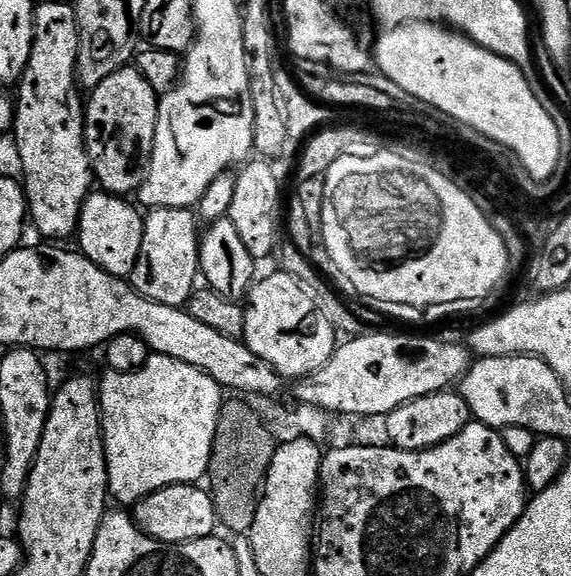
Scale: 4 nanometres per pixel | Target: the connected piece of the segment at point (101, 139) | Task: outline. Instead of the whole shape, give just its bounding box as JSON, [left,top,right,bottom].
[85,68,159,196]

